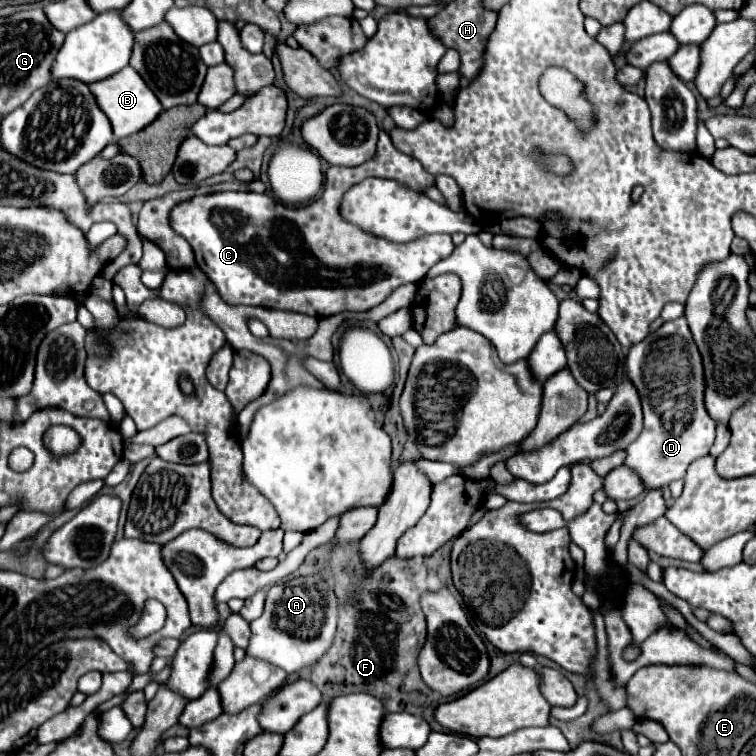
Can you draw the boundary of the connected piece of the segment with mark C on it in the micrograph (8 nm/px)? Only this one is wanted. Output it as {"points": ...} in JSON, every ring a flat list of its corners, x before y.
{"points":[[380,131,376,155,368,163,354,169,330,167,326,173,322,197,306,207,288,209,280,201,274,201,274,211,272,211,272,199,264,193,260,195,260,193,224,191,212,195,198,195,192,197,190,201,176,205,170,213,170,223,174,231,186,237,186,241,192,245,192,251,196,255,196,265,216,285,220,297,226,303,296,311,296,313,312,315,316,319,324,319,328,315,338,315,344,311,356,311,356,313,368,311,380,305,396,287,404,283,418,283,420,279,424,279,434,263,438,263,440,259,448,257,454,251,454,243,450,235,422,235,412,243,392,243,372,233,366,233,360,227,354,227,354,223,342,219,340,203,344,193,356,183,360,183,364,177,392,179,408,187,410,191,418,191,420,195,426,193,424,187,434,185,434,177,424,171,420,161,400,153,392,145,390,135,386,131]]}

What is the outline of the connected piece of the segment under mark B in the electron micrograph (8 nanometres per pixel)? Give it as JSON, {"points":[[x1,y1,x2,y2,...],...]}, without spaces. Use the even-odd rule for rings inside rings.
{"points":[[130,65,124,67,122,71,118,71,116,75,104,79,104,81,92,83,90,89,96,95,96,101,98,101,100,109,108,115,116,139,128,137,128,135,138,133,140,129,148,127,148,123,152,123,162,111,162,105,156,99,156,95,152,93,152,89,144,83,144,79,138,75,138,71,132,69]]}

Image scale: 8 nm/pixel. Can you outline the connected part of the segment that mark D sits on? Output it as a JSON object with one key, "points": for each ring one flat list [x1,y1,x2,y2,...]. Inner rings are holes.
{"points":[[680,317,668,321,660,329,650,333,644,341,636,343,636,347,632,347,626,357,626,377,632,379,632,383,636,383,636,391,640,391,644,425,640,437,628,445,626,449,628,455,624,463,640,473,646,489,666,487,670,481,682,479,686,467,710,451,718,425,704,407,704,367,686,319]]}

